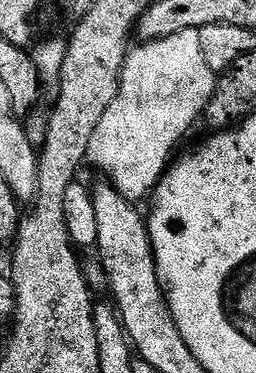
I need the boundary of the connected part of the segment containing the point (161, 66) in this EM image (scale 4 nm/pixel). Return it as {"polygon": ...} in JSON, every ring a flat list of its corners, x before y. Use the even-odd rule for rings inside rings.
{"polygon":[[178,36,155,41,149,47,146,58,137,52,129,55,125,71,122,75,122,87,118,90,116,100,104,112,104,120,96,128,90,145,89,161,103,166,110,173,113,189,123,198,149,199,157,185,162,181,163,174,171,165,170,153,178,146,178,141,190,130,190,125,197,118,203,117,210,105,210,98,216,89,216,75,210,71,204,60,204,52,200,48,197,36]]}

